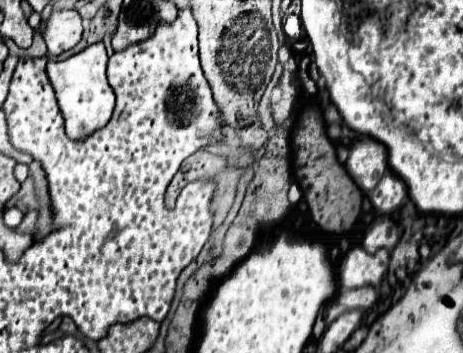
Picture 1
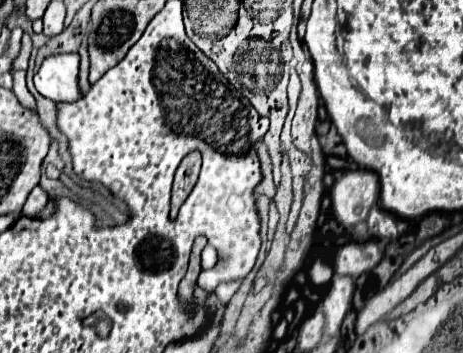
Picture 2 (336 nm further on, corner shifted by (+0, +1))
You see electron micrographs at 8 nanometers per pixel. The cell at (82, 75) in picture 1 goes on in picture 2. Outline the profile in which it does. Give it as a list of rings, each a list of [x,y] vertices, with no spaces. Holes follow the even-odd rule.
[[[77,53],[51,55],[43,61],[41,69],[35,75],[35,89],[55,103],[73,103],[81,97],[77,73],[79,73]]]

